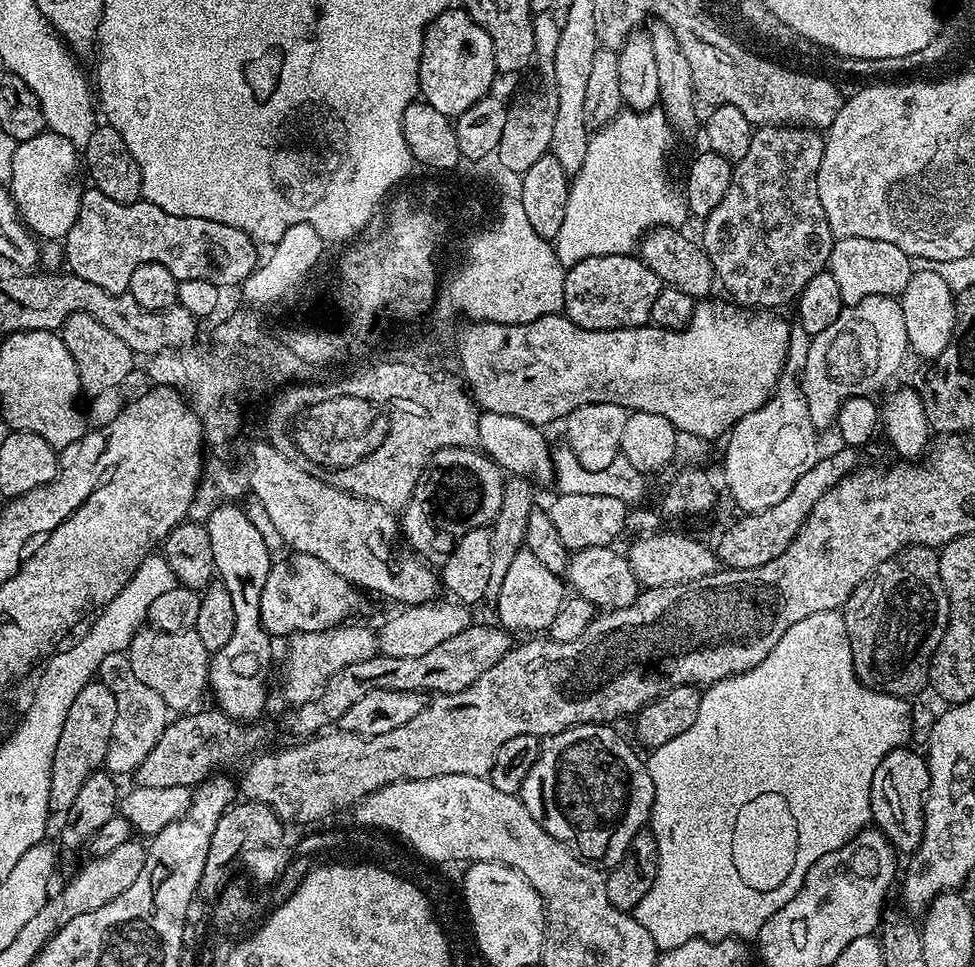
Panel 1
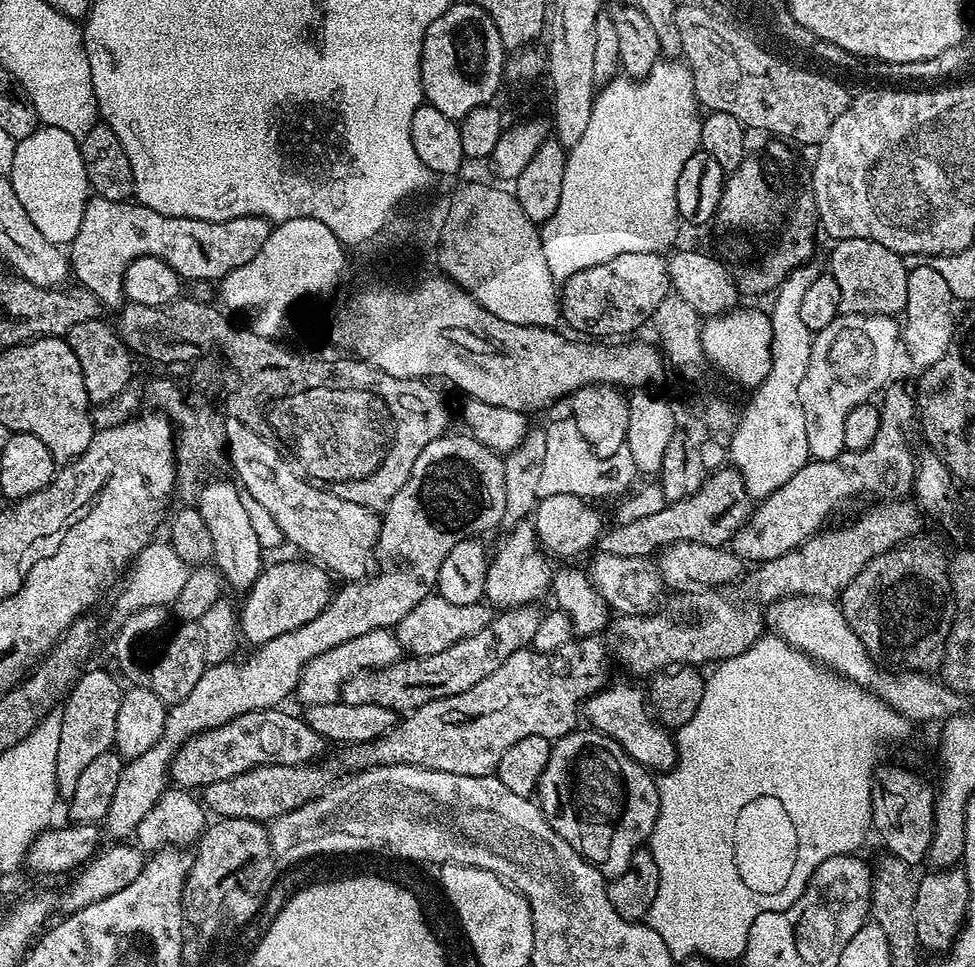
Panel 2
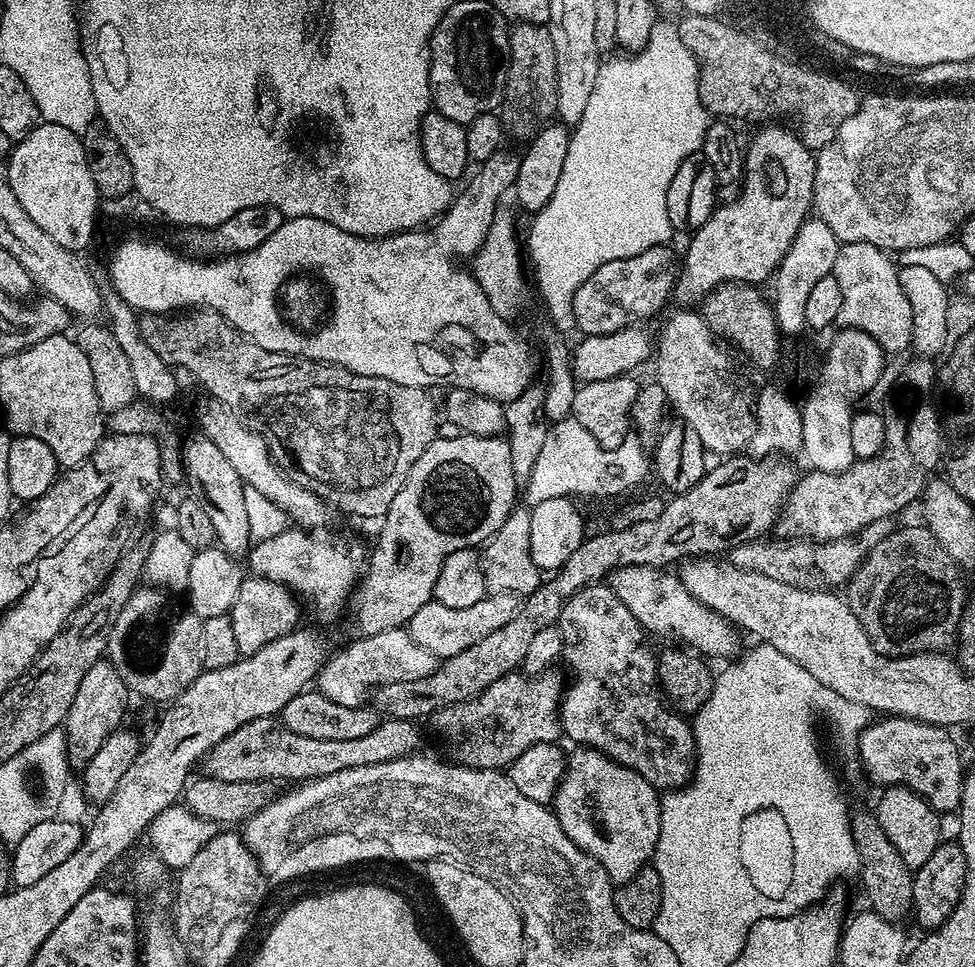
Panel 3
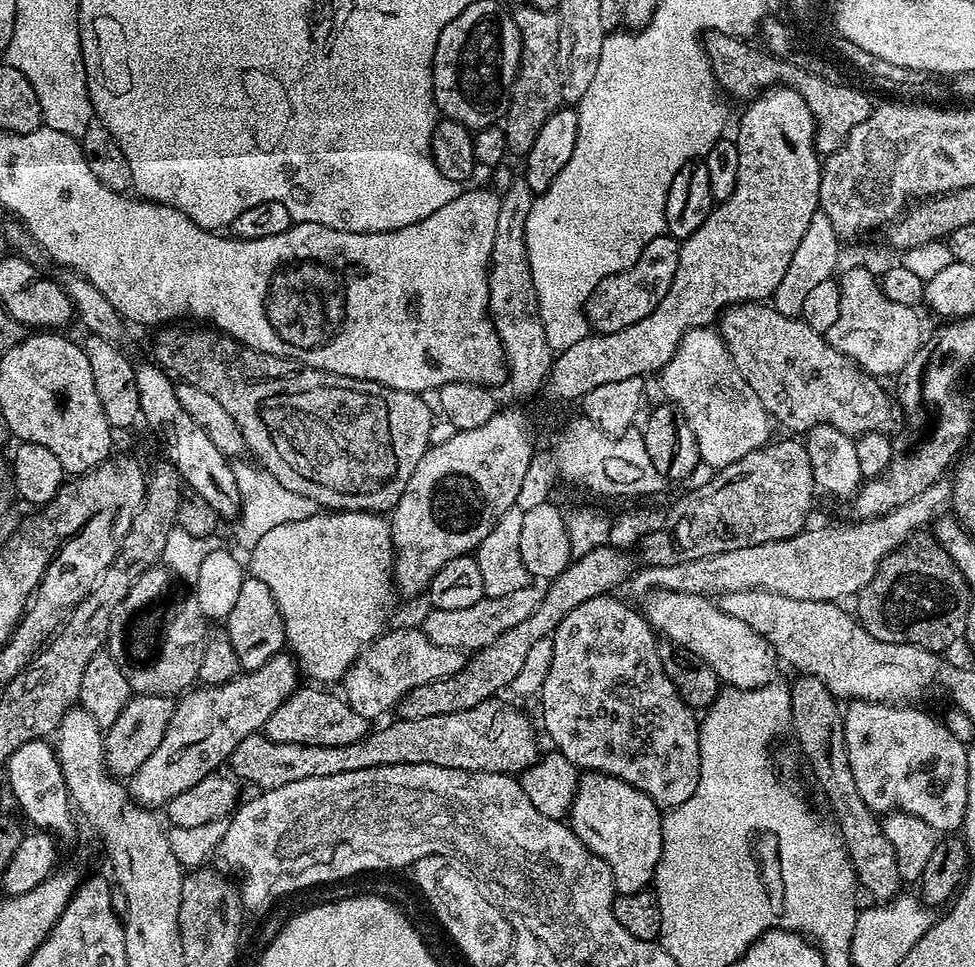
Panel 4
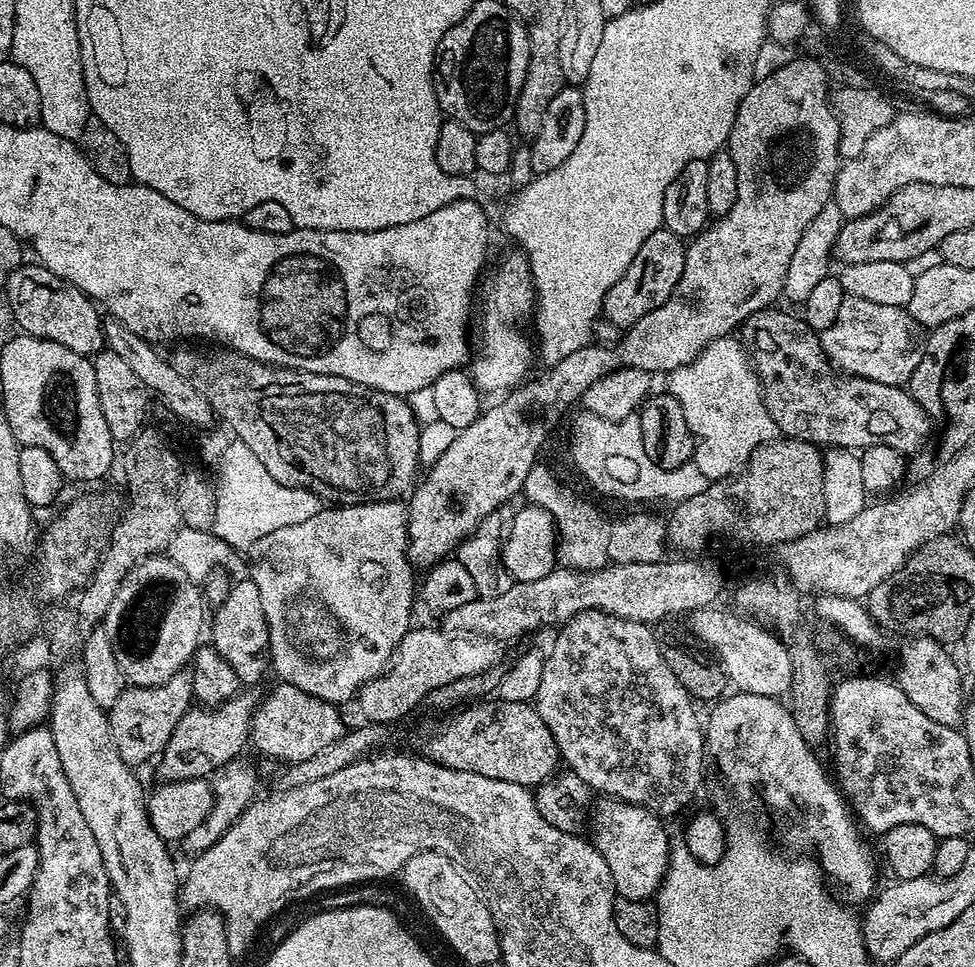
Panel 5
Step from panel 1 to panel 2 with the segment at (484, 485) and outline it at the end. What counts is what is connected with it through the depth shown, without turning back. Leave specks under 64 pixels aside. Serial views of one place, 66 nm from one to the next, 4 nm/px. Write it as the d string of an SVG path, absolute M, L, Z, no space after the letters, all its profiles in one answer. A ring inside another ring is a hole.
M445 434L438 437L434 442L430 442L430 446L426 446L426 450L422 450L422 454L418 454L418 462L414 462L414 470L410 470L410 478L402 486L402 490L398 490L398 494L394 494L394 498L389 502L388 507L383 509L382 523L380 526L380 543L378 545L378 556L384 560L388 560L388 564L384 564L380 568L380 573L369 575L367 578L359 582L348 582L343 585L344 589L337 591L333 595L331 603L328 604L326 610L314 618L314 622L308 622L306 626L298 626L298 630L290 630L286 634L278 634L278 638L274 638L270 642L259 645L255 649L256 652L248 661L242 664L237 662L229 662L227 664L213 664L205 667L202 678L198 678L198 683L194 685L194 690L190 690L190 694L186 694L186 698L182 698L177 704L171 705L168 708L168 716L165 719L165 728L162 730L161 737L158 738L154 746L151 746L144 754L138 754L137 757L129 759L124 765L122 774L118 778L118 786L114 790L114 802L110 802L110 810L108 815L104 817L102 824L108 832L117 841L124 842L135 833L138 822L142 822L142 818L146 816L150 810L150 806L154 806L154 802L158 802L158 798L169 787L170 776L169 772L172 767L172 760L176 756L176 751L180 749L180 745L188 741L191 736L197 736L200 732L205 732L211 728L222 726L226 722L230 722L235 716L241 716L247 712L254 710L262 710L263 708L275 708L283 705L284 699L287 696L291 697L296 691L300 675L304 667L311 662L318 654L322 654L326 650L330 650L334 646L338 646L342 642L350 642L350 638L356 638L358 634L370 634L370 630L378 630L379 628L386 628L389 630L395 629L398 622L402 622L402 618L406 618L406 614L410 614L410 610L414 610L414 606L418 606L418 602L422 602L426 597L433 595L436 588L436 579L442 570L442 562L446 562L446 554L450 554L450 550L454 550L454 546L458 546L458 542L463 540L471 540L473 538L483 537L483 532L488 532L491 528L500 528L504 522L504 511L506 510L506 474L504 473L504 461L502 456L497 452L492 452L473 438L472 435L463 434L463 436L452 436L453 434Z

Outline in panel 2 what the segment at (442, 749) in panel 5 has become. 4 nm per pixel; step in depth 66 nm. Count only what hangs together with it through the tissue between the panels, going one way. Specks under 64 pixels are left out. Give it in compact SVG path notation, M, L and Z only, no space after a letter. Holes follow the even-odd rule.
M283 707L263 708L235 716L217 728L198 733L176 751L170 769L170 780L177 788L203 790L214 782L246 774L251 768L267 764L298 766L319 761L326 741L319 736L299 715L283 712ZM197 788L197 789L196 789Z

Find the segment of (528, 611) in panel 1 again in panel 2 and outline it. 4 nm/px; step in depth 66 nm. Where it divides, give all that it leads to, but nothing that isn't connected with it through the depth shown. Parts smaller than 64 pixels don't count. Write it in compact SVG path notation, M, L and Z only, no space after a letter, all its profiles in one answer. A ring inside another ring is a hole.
M531 523L520 524L507 535L501 542L500 549L491 553L484 587L487 603L500 610L521 608L524 604L540 602L544 595L549 595L554 575L554 568L548 565L549 557L537 540L535 527Z

